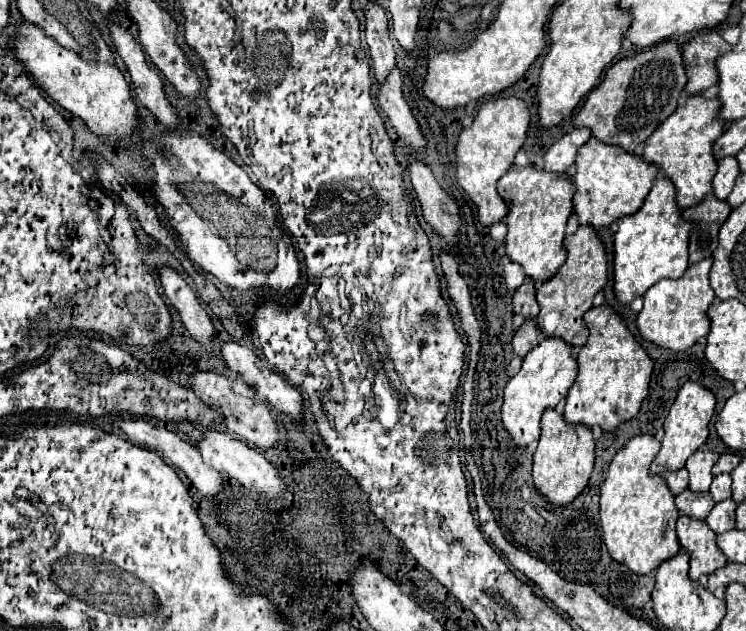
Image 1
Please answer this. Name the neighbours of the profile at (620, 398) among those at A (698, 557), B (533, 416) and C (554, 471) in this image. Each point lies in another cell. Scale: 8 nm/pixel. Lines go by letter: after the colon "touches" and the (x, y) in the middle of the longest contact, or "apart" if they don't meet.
A: apart
B: touches (574, 379)
C: touches (574, 423)

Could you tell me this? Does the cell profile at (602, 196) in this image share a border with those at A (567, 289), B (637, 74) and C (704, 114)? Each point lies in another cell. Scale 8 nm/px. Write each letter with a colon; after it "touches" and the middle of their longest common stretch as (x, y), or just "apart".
A: touches (589, 224)
B: touches (612, 143)
C: touches (650, 162)

